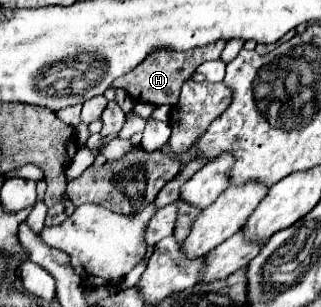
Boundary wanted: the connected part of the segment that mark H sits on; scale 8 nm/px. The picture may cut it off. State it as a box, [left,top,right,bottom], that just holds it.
[114,41,224,105]

